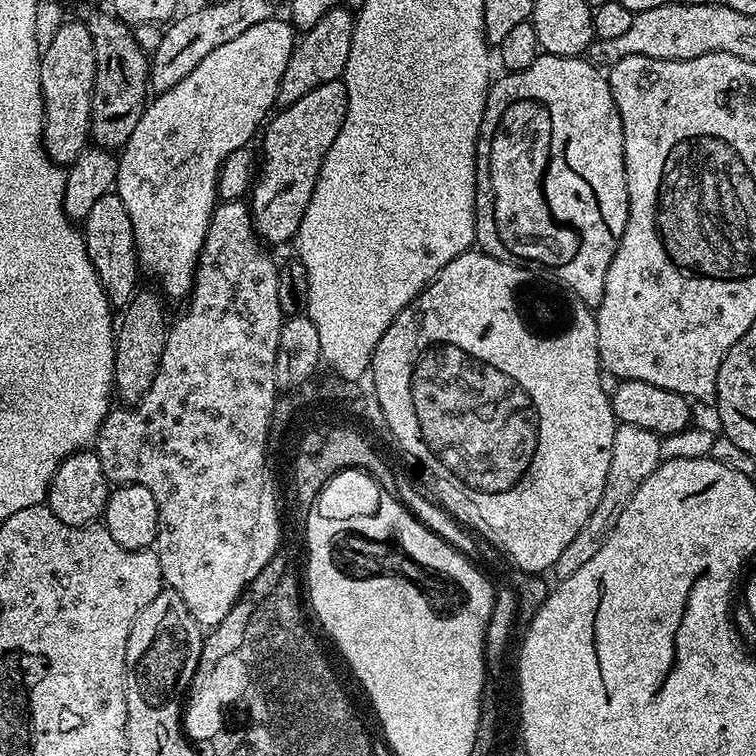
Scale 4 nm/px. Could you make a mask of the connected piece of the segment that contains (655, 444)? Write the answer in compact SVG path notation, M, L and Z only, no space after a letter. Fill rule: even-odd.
M620 424L614 434L614 450L610 454L610 474L606 474L606 486L602 486L602 498L598 498L598 506L590 518L586 518L586 526L578 530L578 538L562 550L562 558L558 558L554 572L557 577L563 578L574 574L581 566L586 566L594 554L598 554L601 544L614 530L618 522L618 514L626 510L626 502L634 498L638 486L654 474L654 470L662 463L660 459L661 437L656 436L650 430L642 430L638 426Z

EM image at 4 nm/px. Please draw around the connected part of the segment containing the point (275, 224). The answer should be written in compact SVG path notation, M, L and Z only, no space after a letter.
M343 79L325 80L310 90L310 94L298 98L298 102L281 107L267 121L262 132L264 152L262 148L258 175L250 193L252 223L256 225L256 235L261 241L269 245L284 244L295 237L302 214L306 214L306 206L314 194L320 162L326 150L334 146L347 109L348 91Z

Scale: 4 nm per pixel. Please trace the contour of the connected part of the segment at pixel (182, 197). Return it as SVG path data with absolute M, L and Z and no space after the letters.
M269 18L259 21L254 26L250 26L250 30L238 34L238 38L234 38L234 42L226 42L222 46L218 46L218 50L210 50L210 54L206 54L206 58L202 58L202 62L198 62L198 66L194 66L194 70L190 70L190 74L186 74L186 78L182 78L182 82L178 82L178 86L170 86L170 90L153 95L150 103L145 107L142 118L138 118L138 126L134 126L134 134L130 134L130 138L119 153L120 165L114 191L117 196L122 198L122 206L126 206L126 214L130 214L130 222L134 226L136 259L139 260L141 269L147 275L149 272L160 283L159 291L169 301L171 301L170 299L183 301L191 293L192 283L196 281L196 263L200 261L200 251L206 242L206 230L210 226L210 218L218 203L216 183L222 162L234 150L251 145L253 143L252 135L256 131L256 135L261 131L262 125L269 119L273 109L277 107L278 82L282 82L282 73L286 71L286 62L290 62L290 54L298 36L293 25L287 19L284 19L285 21L276 19Z

